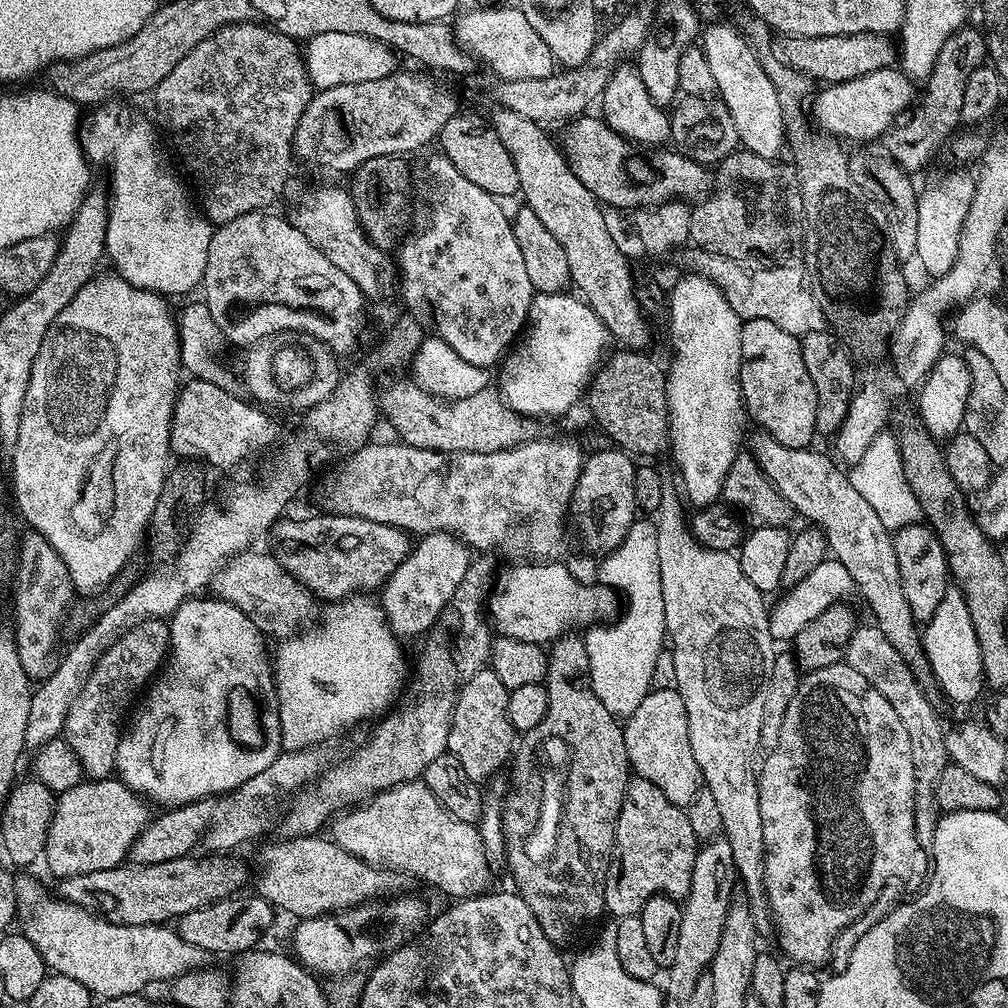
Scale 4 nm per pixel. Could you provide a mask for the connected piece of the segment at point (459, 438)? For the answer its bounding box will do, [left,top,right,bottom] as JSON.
[378,379,541,454]

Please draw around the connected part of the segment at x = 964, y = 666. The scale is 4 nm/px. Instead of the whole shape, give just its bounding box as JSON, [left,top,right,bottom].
[921,586,984,704]

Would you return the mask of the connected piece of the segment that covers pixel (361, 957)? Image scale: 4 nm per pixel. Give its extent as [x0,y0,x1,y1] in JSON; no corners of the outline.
[291,895,430,977]

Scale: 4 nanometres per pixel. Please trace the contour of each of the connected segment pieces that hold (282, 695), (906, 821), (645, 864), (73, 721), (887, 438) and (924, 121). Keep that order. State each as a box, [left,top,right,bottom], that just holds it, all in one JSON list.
[[274,594,404,749],[758,662,918,969],[604,779,698,918],[62,619,170,780],[850,432,922,530],[882,26,988,174]]

